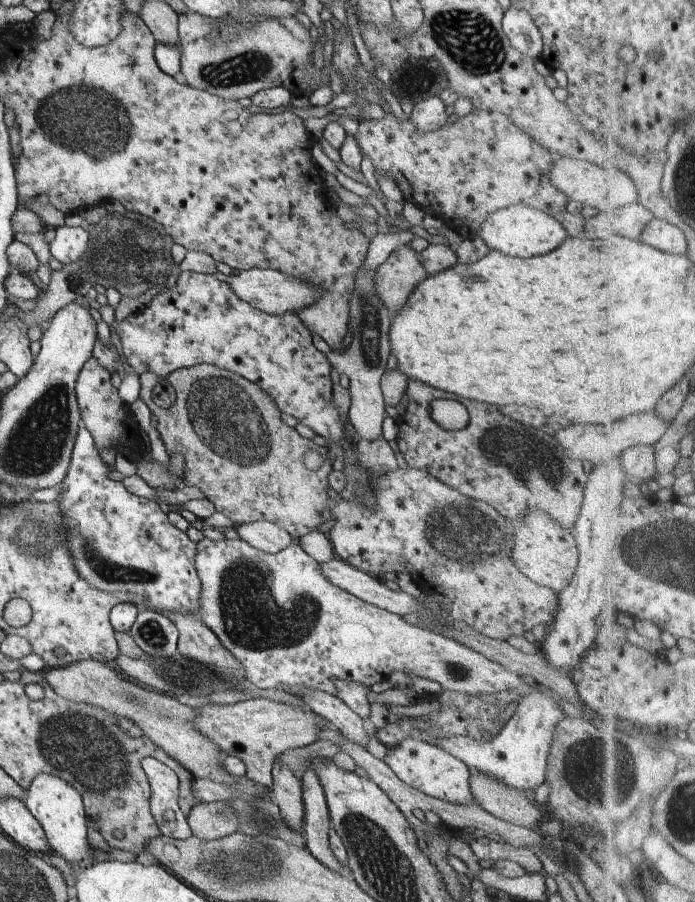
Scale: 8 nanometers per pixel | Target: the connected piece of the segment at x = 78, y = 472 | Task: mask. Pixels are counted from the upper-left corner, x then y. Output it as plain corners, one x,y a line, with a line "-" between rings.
81,424
80,428
78,428
76,442
72,449
69,469
62,482
62,491
56,497
56,500
58,500
58,508
60,508
60,520
62,520
62,522
58,524
59,530
63,537
63,544
67,548
67,551
70,552
70,556
72,556
70,560
74,562
76,572
82,576
82,580
86,580
86,584
88,584
90,588
96,588
96,590
101,590
102,592
126,592
126,594
144,598
144,605
152,611
159,613
182,612
182,614
198,614
200,612
200,594
202,594
202,590
200,578
195,566
197,544
190,540
186,532
172,525
171,520
168,519
168,515
160,509
160,505
155,499
136,496
130,493
122,482
110,479
108,475
112,468
104,463
98,451
92,435
87,431
87,428

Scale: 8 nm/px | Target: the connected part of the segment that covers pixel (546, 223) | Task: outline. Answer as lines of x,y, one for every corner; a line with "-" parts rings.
516,205
495,210
477,230
477,236
486,242
491,251
500,251
510,256
538,256
558,248
568,233
553,216
526,205

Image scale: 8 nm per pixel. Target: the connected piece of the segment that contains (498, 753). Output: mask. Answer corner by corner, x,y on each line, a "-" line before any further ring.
534,690
520,699
516,711
494,740
486,742
465,736
438,736
436,746
462,760
471,772
484,772
484,776
502,780
512,788
534,792
545,780
554,729
564,718
566,714
558,706
554,694
549,696
547,690

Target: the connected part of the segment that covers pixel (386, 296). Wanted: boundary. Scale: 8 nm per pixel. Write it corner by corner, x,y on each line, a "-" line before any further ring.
403,245
374,271
376,292
392,316
404,308
416,286
428,275
417,254

